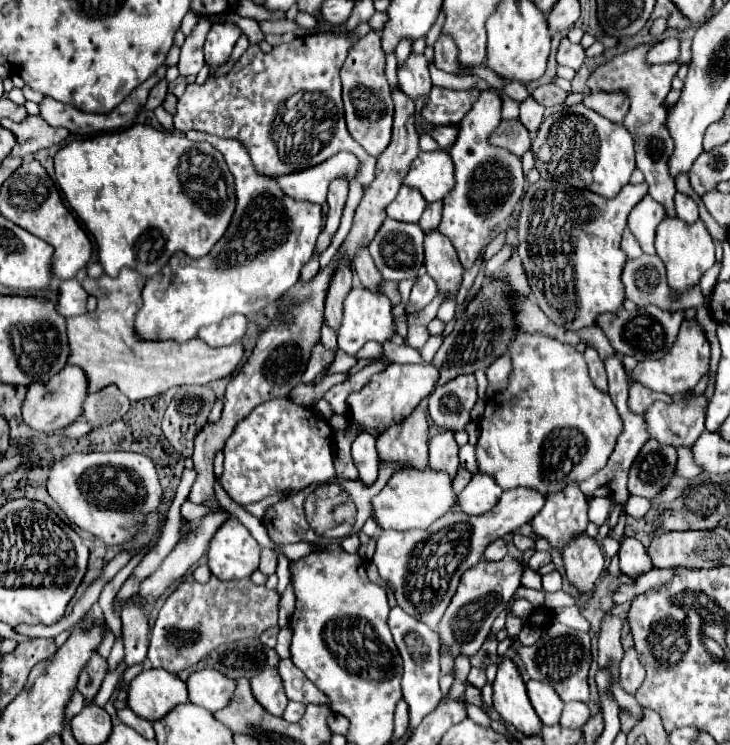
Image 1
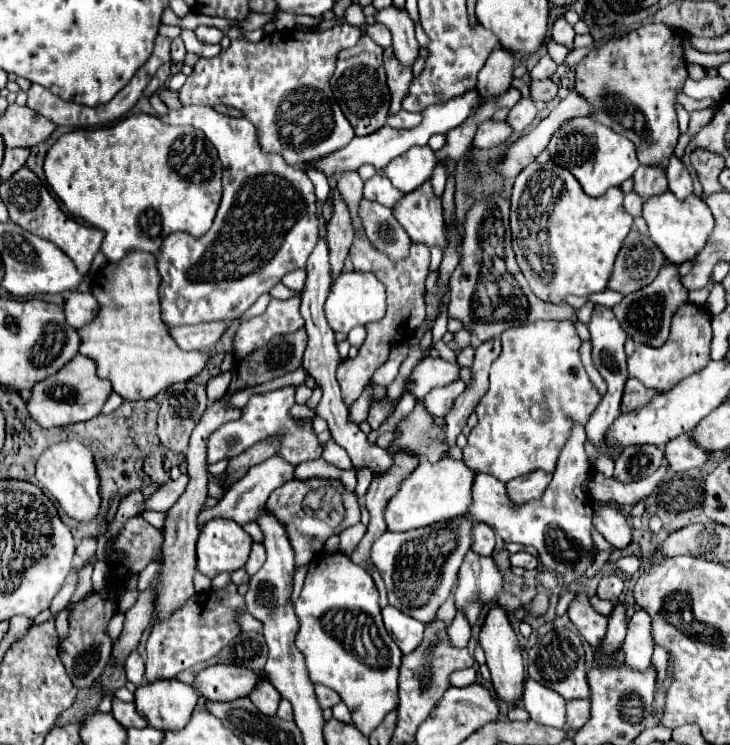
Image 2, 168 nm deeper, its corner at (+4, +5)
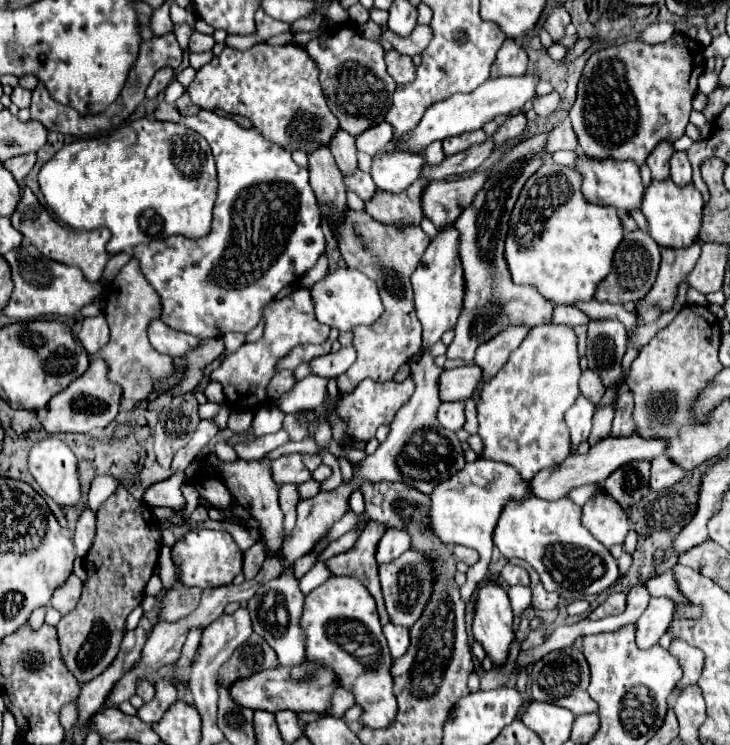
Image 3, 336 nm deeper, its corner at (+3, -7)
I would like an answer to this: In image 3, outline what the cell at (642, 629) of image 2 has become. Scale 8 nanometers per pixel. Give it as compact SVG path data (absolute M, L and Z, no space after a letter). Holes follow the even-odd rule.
M651 598L647 610L637 620L637 644L639 648L651 648L667 632L673 620L675 604L669 598Z

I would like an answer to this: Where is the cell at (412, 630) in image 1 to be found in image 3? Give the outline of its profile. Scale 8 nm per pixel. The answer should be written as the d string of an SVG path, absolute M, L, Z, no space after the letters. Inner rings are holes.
M387 624L387 626L383 626L383 632L385 632L385 638L389 642L391 656L401 658L409 648L409 628Z

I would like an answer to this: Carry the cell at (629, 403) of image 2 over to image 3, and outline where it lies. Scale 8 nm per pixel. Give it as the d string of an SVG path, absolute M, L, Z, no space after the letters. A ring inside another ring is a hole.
M625 386L619 392L617 406L615 406L615 418L611 426L611 436L631 436L635 432L635 422L633 422L633 394Z

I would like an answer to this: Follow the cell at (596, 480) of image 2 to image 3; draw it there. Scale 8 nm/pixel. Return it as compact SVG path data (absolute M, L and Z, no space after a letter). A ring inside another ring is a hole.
M591 484L591 486L575 488L575 490L571 490L567 496L569 496L577 506L583 506L583 504L589 500L589 496L591 496L591 494L597 494L599 490L601 490L601 486L599 486L599 484Z

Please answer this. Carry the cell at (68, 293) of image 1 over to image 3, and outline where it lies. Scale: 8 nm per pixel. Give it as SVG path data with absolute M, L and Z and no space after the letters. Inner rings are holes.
M99 314L95 318L85 318L77 330L77 338L81 340L81 344L85 346L89 356L99 352L99 348L103 348L109 340L109 328L107 328L103 314Z

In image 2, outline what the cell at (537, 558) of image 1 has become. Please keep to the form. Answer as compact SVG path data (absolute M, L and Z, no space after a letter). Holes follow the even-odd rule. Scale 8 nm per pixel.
M518 552L518 554L510 556L510 564L512 566L522 566L526 570L534 570L538 566L538 558L528 554L528 552Z

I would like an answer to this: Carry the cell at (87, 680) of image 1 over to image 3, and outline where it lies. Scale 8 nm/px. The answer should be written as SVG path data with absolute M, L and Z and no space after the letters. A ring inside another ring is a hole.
M119 484L119 488L97 508L97 534L89 552L83 558L87 580L83 582L81 598L77 606L57 624L63 660L79 684L97 678L115 660L121 640L125 636L125 620L141 604L145 596L145 584L155 570L159 548L161 548L161 530L153 510L143 500L135 500L129 494L129 490L123 484Z

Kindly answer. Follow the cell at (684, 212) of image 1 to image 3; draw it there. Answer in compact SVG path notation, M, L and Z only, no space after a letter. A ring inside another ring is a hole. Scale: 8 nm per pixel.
M675 152L671 156L671 178L679 186L691 182L691 164L687 160L687 152Z

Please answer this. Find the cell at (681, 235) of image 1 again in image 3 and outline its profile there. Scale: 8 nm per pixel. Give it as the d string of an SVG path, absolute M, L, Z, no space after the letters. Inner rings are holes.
M671 178L651 180L651 184L647 186L645 196L643 196L641 212L645 214L645 218L649 222L649 236L661 248L685 248L699 236L703 198L701 198L701 192L695 190L693 184L677 188L677 184Z

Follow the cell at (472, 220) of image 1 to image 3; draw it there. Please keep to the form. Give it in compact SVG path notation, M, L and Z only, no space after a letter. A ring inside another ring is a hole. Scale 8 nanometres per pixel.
M505 40L491 66L491 78L497 76L523 76L527 72L527 52L517 40Z

